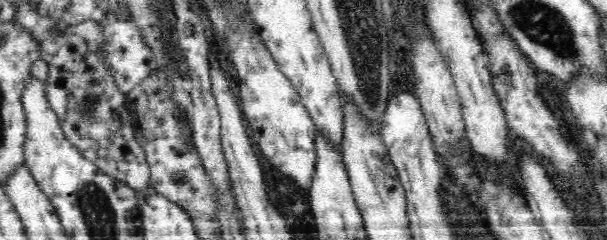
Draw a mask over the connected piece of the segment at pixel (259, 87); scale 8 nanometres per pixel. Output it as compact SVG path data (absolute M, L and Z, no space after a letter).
M253 19L241 25L239 31L231 35L231 60L241 83L239 83L240 109L245 121L251 127L251 139L257 143L263 157L277 167L285 177L295 179L301 189L311 187L315 165L318 163L315 150L315 124L303 105L299 94L287 79L270 52L265 48L261 36L255 30Z

